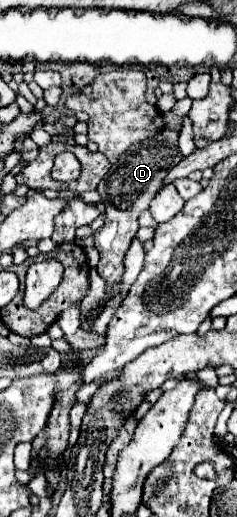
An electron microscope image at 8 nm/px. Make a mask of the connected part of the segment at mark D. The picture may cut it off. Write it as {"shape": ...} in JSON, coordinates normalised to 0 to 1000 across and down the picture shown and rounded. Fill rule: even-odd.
{"shape":[[[688,250],[646,269],[620,269],[586,280],[553,280],[553,288],[536,288],[502,304],[502,311],[460,327],[460,335],[435,342],[435,350],[409,362],[409,369],[426,373],[435,393],[443,393],[443,435],[426,439],[426,447],[409,447],[392,455],[392,462],[401,462],[401,478],[409,478],[418,493],[426,493],[409,524],[451,547],[443,551],[451,578],[468,571],[477,551],[511,547],[511,536],[527,524],[519,497],[586,443],[578,420],[612,404],[629,404],[637,385],[671,373],[671,366],[688,358],[688,342],[705,338],[705,327],[722,319],[747,319],[772,308],[772,300],[747,284],[747,265],[755,265],[747,253]]]}

